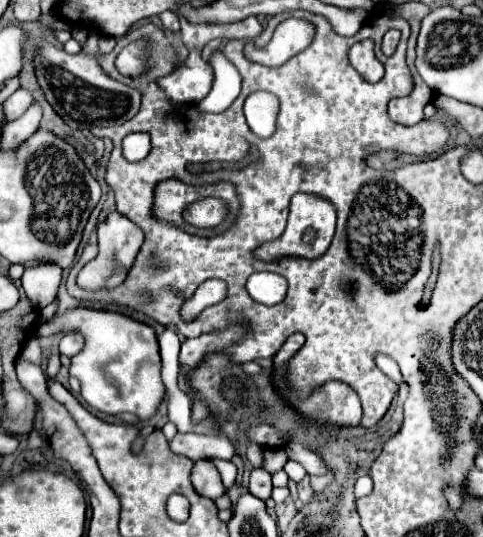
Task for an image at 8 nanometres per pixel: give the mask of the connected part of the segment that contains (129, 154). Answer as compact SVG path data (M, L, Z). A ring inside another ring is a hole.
M148 133L126 135L122 141L122 151L129 162L144 159L150 153L150 135Z

